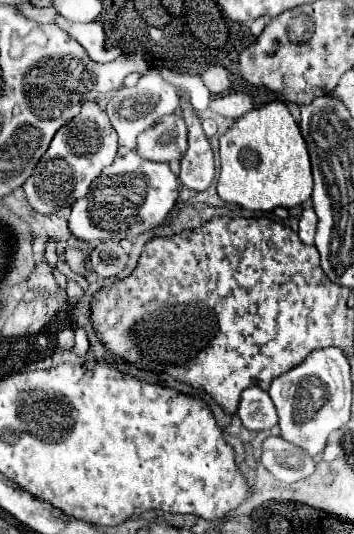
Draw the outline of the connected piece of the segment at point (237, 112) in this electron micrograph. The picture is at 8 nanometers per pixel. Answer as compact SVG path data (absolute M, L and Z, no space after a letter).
M231 92L231 94L223 94L223 96L213 98L209 108L213 112L227 116L227 118L241 118L243 114L247 114L253 108L253 102L243 92Z

